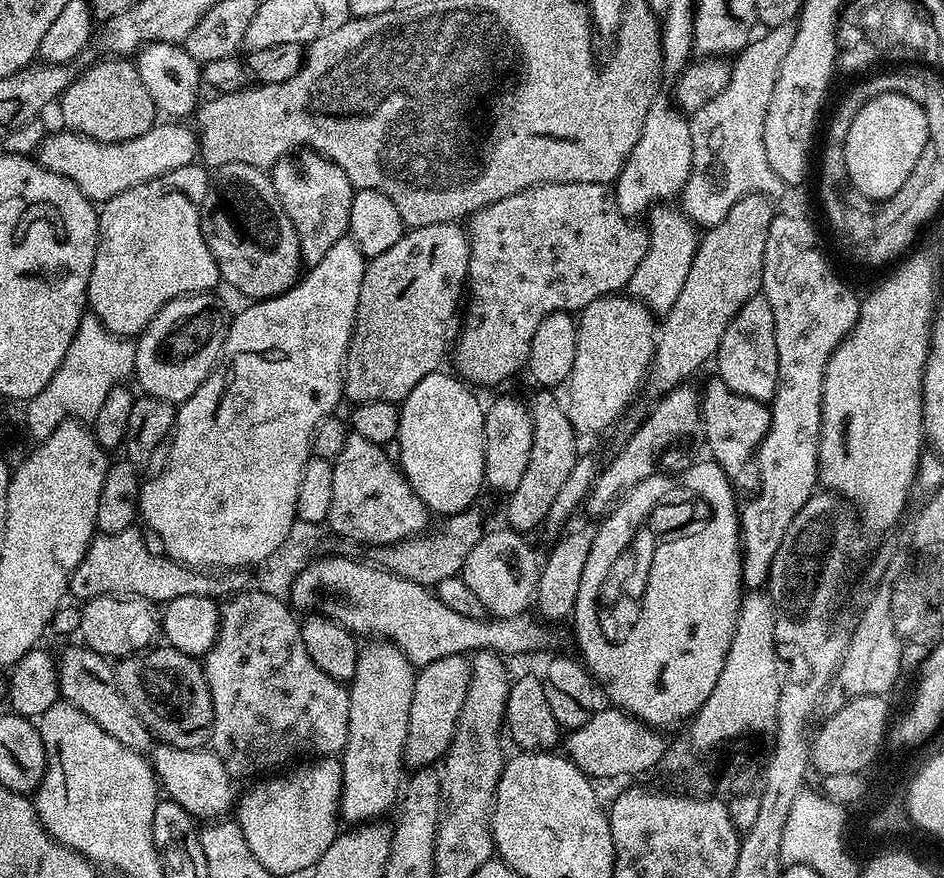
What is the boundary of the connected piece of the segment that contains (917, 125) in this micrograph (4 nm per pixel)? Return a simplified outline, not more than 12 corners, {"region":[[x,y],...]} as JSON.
{"region":[[884,93],[857,112],[842,168],[898,197],[928,145],[922,106]]}

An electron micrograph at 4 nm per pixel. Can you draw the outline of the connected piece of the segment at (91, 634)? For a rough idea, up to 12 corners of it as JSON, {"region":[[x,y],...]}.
{"region":[[99,596],[80,608],[79,639],[105,658],[153,647],[153,601]]}

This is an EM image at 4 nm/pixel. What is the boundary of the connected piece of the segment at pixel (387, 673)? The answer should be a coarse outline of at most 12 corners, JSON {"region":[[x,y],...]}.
{"region":[[395,647],[359,653],[338,812],[394,808],[416,672]]}

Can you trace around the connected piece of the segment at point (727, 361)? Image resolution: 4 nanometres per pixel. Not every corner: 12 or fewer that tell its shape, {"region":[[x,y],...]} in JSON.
{"region":[[749,297],[714,357],[730,390],[771,401],[778,378],[774,314]]}

